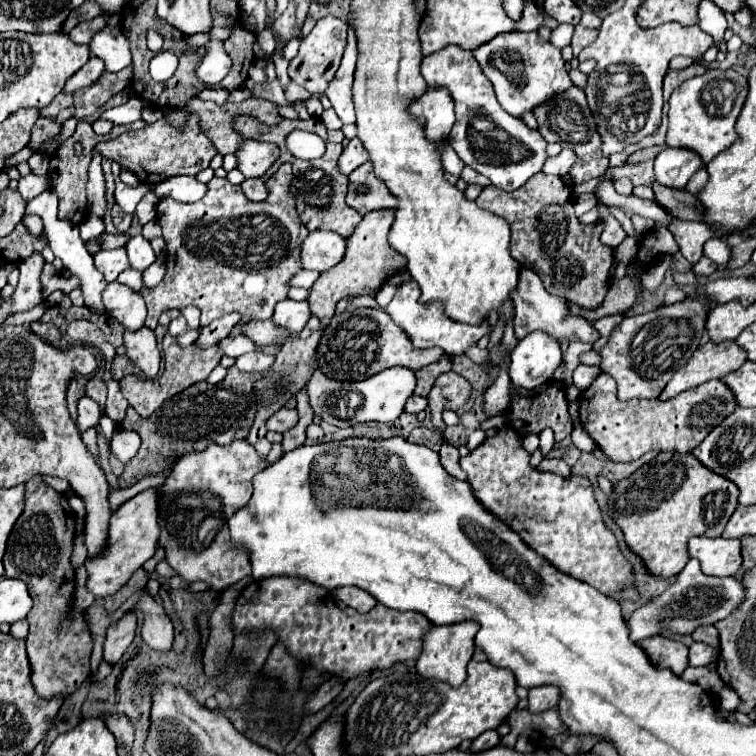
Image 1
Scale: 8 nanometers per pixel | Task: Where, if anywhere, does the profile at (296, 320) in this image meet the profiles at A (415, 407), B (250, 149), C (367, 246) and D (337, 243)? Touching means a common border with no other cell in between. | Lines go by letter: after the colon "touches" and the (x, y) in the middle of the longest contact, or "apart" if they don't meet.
A: apart
B: apart
C: touches (309, 307)
D: apart

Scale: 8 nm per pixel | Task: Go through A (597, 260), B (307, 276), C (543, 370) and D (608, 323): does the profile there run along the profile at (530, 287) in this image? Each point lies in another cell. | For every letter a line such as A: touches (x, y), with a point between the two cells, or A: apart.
A: touches (544, 284)
B: apart
C: touches (540, 331)
D: touches (596, 329)

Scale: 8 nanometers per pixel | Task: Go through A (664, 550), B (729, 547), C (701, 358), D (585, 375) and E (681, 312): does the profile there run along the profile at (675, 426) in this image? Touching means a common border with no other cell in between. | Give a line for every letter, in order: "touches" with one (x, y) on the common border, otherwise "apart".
A: touches (674, 450)
B: apart
C: touches (690, 388)
D: touches (591, 383)
E: touches (617, 390)

